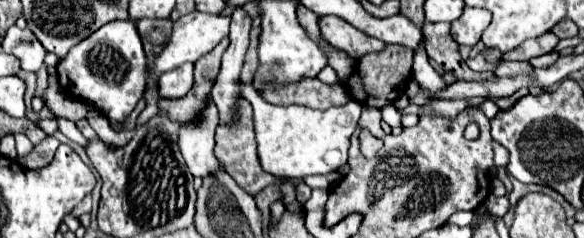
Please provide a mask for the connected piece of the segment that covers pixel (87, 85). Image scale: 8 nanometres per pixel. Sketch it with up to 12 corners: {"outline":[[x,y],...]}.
{"outline":[[112,21],[56,69],[66,91],[112,127],[146,89],[136,21]]}

